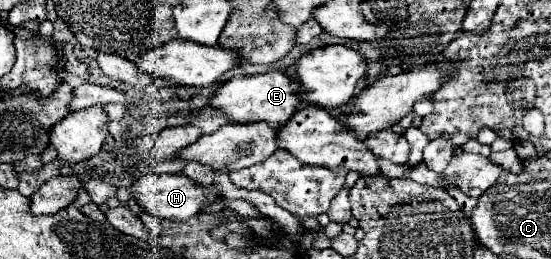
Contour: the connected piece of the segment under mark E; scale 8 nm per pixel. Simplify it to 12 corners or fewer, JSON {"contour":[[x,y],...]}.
{"contour":[[279,70],[235,76],[209,106],[227,120],[285,124],[299,84]]}

